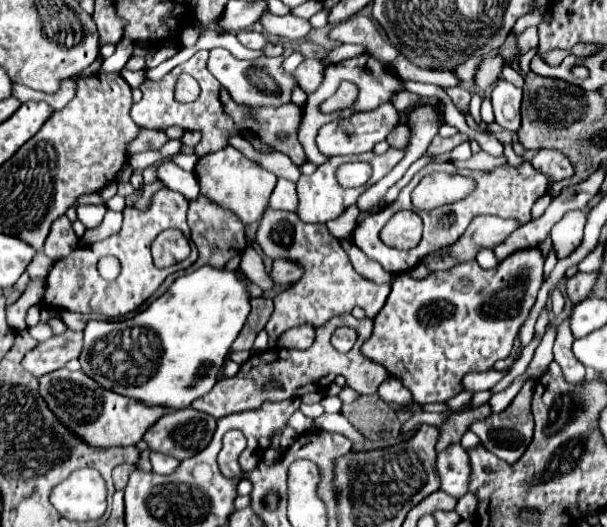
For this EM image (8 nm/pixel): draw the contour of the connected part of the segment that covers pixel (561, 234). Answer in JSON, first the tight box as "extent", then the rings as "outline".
{"extent":[550,211,586,259],"outline":[[[568,211],[552,227],[550,239],[552,239],[552,247],[554,247],[558,259],[568,257],[582,243],[584,225],[586,225],[586,213],[584,211]]]}

